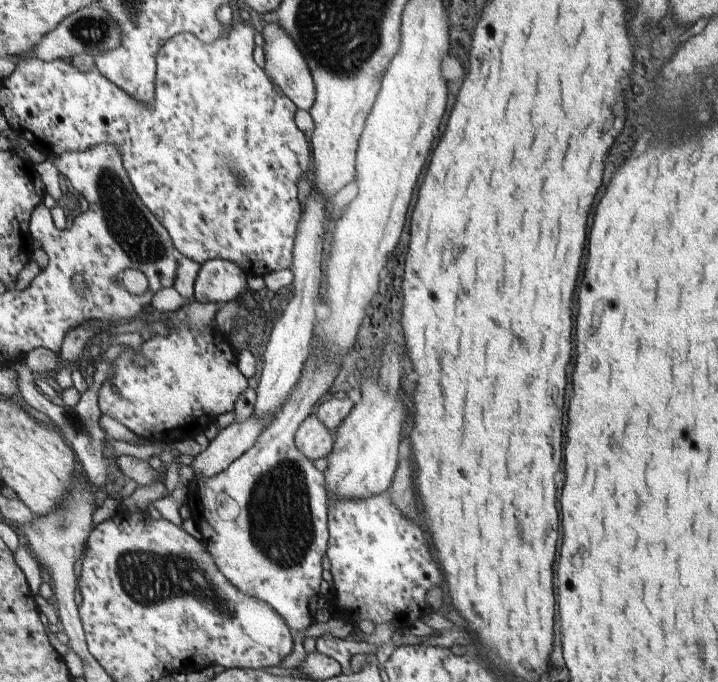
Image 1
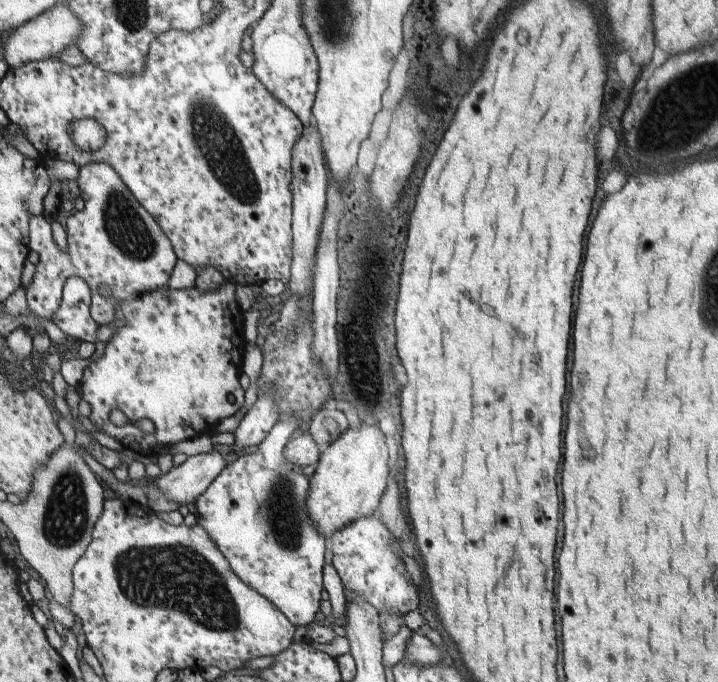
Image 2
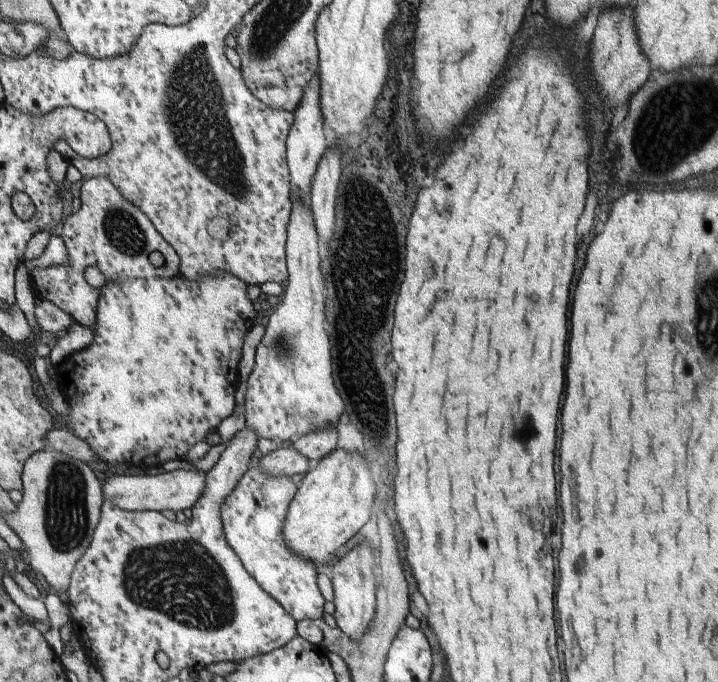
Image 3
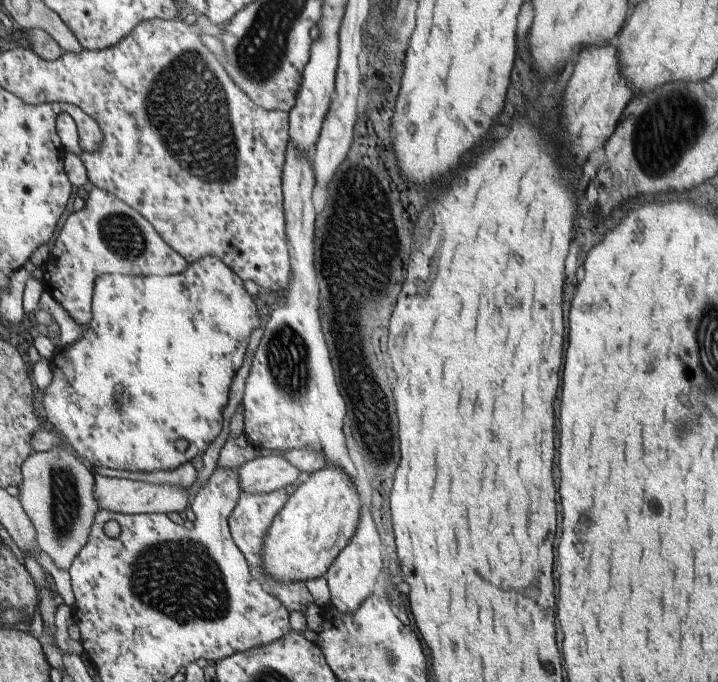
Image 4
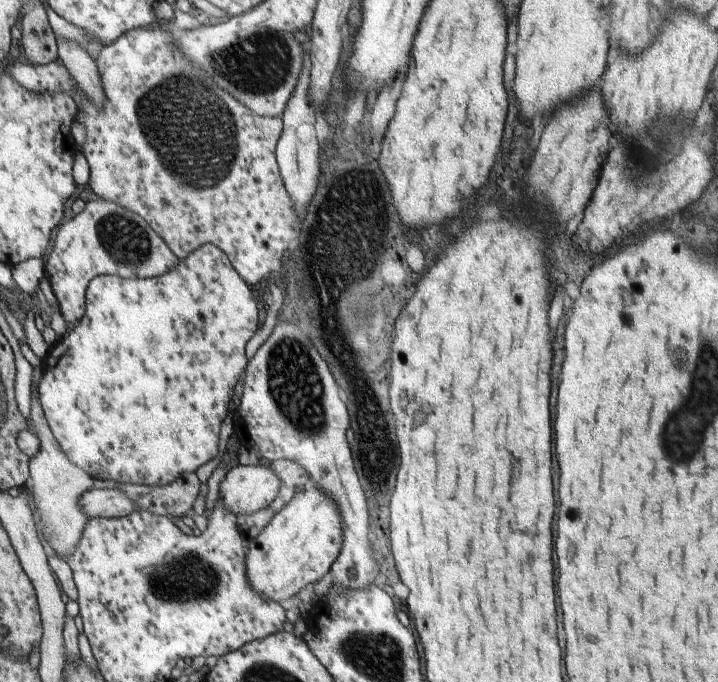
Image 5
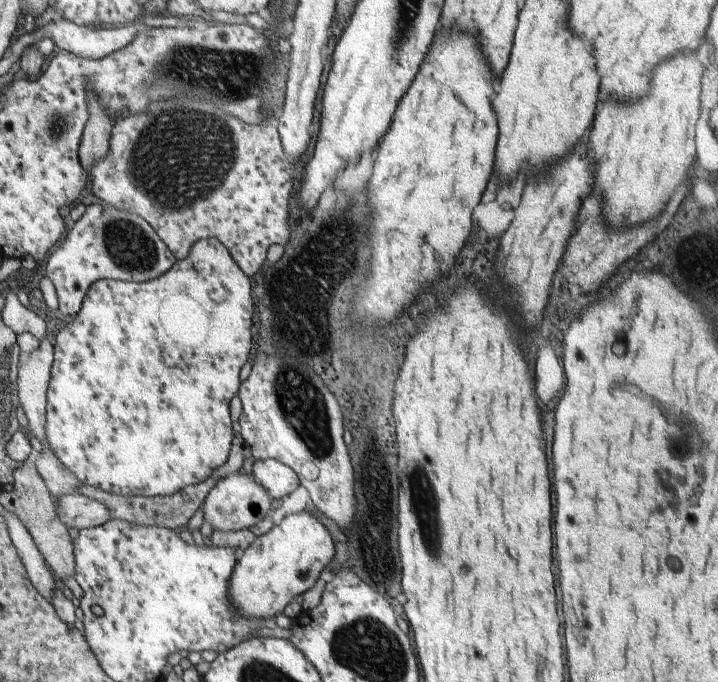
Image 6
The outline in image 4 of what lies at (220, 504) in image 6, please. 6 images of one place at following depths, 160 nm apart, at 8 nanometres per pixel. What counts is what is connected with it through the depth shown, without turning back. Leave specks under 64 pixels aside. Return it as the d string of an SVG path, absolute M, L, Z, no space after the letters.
M271 453L246 461L238 468L237 473L241 492L253 495L284 489L300 474L286 459L275 457Z

